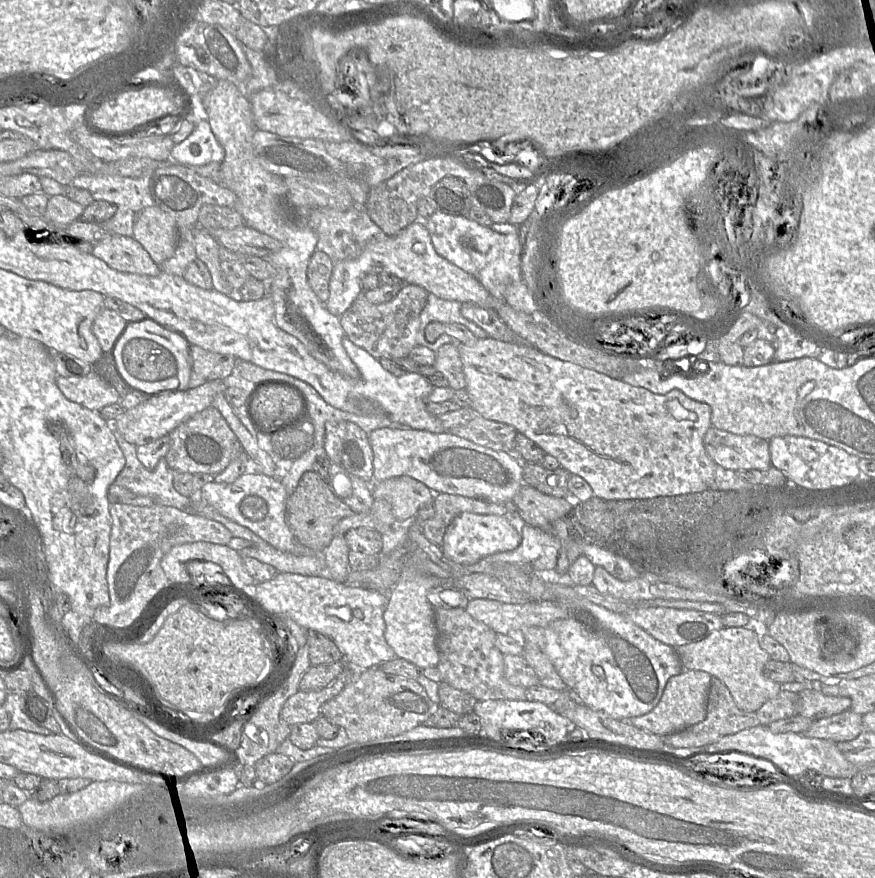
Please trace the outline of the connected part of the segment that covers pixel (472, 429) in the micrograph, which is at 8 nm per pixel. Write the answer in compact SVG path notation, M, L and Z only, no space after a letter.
M460 408L438 417L444 432L475 444L513 453L517 430L508 424L488 420L473 408Z

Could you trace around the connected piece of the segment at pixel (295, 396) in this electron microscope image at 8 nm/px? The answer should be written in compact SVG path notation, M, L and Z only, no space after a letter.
M267 385L248 400L249 414L261 430L269 430L293 419L301 409L299 393L291 388Z

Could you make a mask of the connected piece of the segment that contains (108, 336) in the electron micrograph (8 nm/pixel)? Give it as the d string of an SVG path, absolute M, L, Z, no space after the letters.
M104 307L100 311L93 322L92 331L103 352L114 350L126 323L127 321L113 309Z

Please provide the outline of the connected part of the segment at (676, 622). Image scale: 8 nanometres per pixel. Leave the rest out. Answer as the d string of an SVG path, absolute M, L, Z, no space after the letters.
M666 607L636 608L618 613L642 628L654 639L674 649L697 642L723 628L722 617L712 613Z

